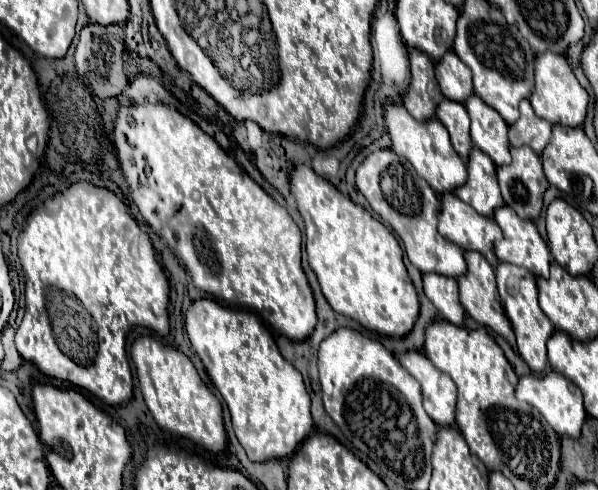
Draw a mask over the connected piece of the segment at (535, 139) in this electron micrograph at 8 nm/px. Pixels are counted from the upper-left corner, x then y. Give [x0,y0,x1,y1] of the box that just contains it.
[509,100,551,154]

